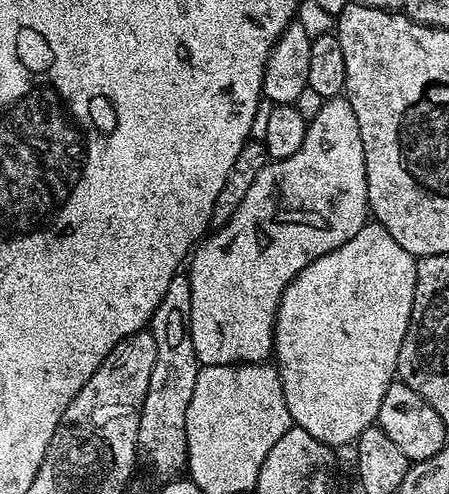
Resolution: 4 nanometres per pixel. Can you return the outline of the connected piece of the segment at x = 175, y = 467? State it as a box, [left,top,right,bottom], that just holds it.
[136,274,201,477]

